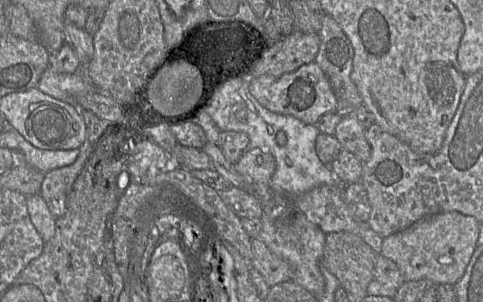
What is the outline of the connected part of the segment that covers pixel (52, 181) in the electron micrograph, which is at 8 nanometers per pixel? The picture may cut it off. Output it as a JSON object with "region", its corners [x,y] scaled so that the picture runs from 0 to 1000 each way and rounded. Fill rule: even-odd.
{"region":[[[178,460],[174,477],[164,490],[164,513],[151,543],[93,573],[83,642],[114,722],[133,712],[137,656],[182,523],[190,510],[195,487],[197,477],[186,477]]]}

